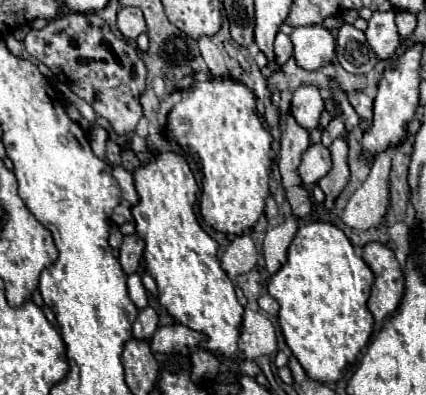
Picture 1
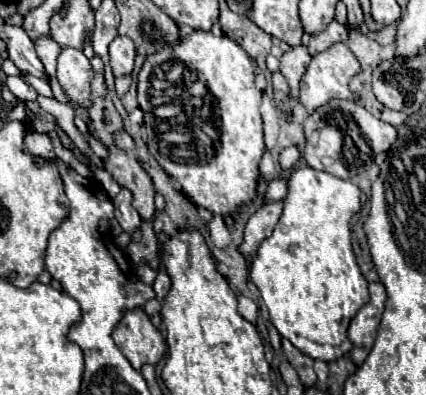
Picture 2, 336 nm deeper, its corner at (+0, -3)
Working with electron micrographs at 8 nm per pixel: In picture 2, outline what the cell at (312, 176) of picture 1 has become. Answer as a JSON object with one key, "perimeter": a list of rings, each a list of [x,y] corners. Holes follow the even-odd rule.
{"perimeter":[[[284,200],[278,202],[266,202],[246,224],[244,230],[244,242],[240,244],[240,252],[244,256],[254,256],[260,242],[272,234],[272,226],[280,220],[280,210],[284,208]]]}

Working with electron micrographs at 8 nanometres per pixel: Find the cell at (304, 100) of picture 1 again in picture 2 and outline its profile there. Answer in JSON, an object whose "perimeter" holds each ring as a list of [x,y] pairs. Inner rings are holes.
{"perimeter":[[[334,44],[316,54],[300,80],[300,102],[312,114],[324,102],[348,98],[348,82],[360,72],[360,64],[346,44]]]}

